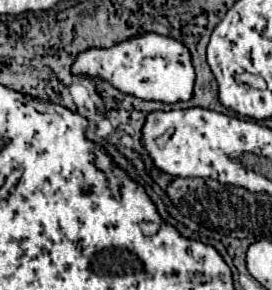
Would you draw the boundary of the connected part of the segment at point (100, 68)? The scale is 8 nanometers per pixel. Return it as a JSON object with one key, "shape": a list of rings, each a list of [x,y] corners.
{"shape":[[[152,31],[114,43],[108,49],[90,47],[76,55],[70,71],[72,75],[100,77],[118,91],[146,101],[178,103],[188,101],[193,96],[195,71],[186,45],[182,45],[172,37],[158,35]]]}

